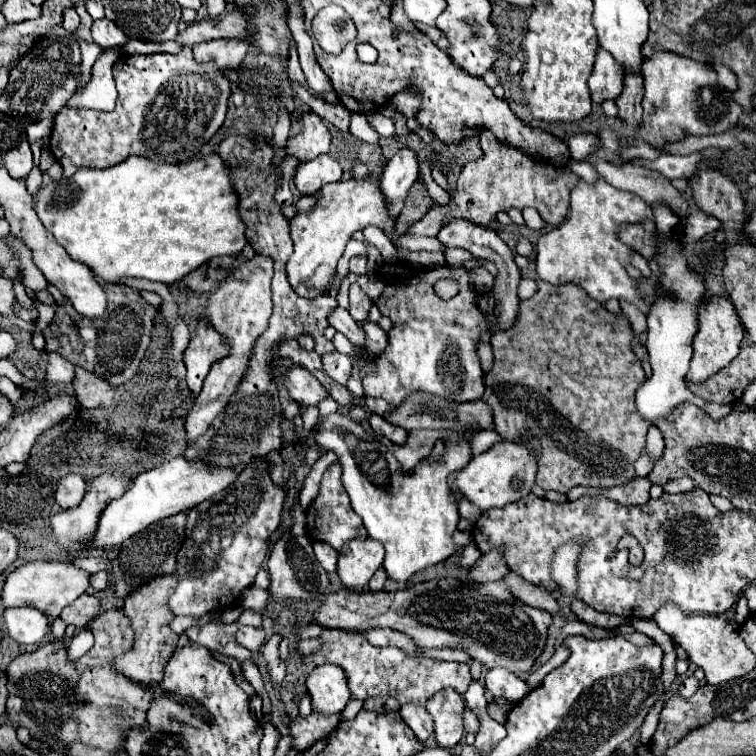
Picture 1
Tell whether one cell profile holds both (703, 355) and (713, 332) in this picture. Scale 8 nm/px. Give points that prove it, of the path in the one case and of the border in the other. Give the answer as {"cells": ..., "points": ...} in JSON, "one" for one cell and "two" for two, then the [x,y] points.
{"cells":"one","points":[[711,352]]}

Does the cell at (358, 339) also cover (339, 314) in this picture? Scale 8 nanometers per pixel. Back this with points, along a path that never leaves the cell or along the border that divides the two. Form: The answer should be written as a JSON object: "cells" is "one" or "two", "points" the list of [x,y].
{"cells":"one","points":[[357,333]]}

